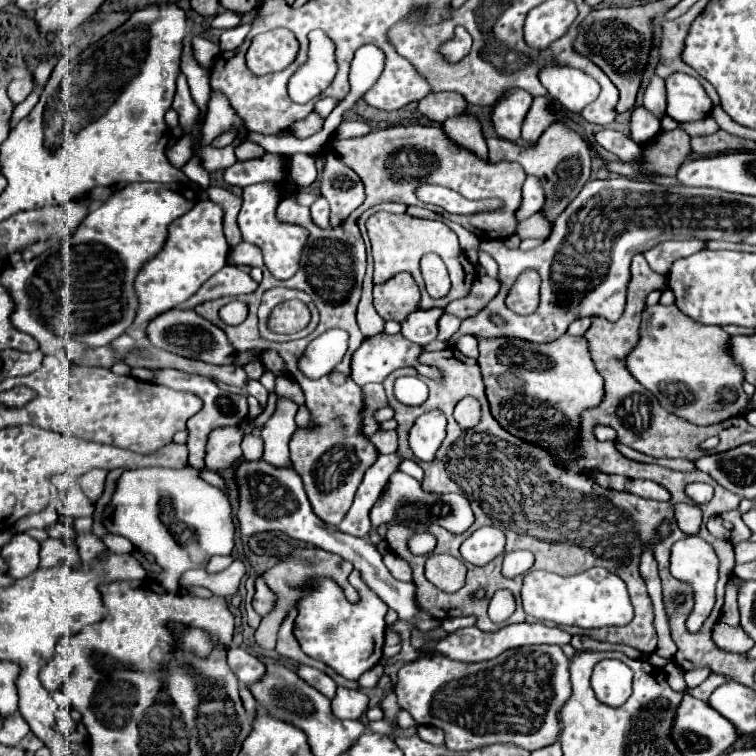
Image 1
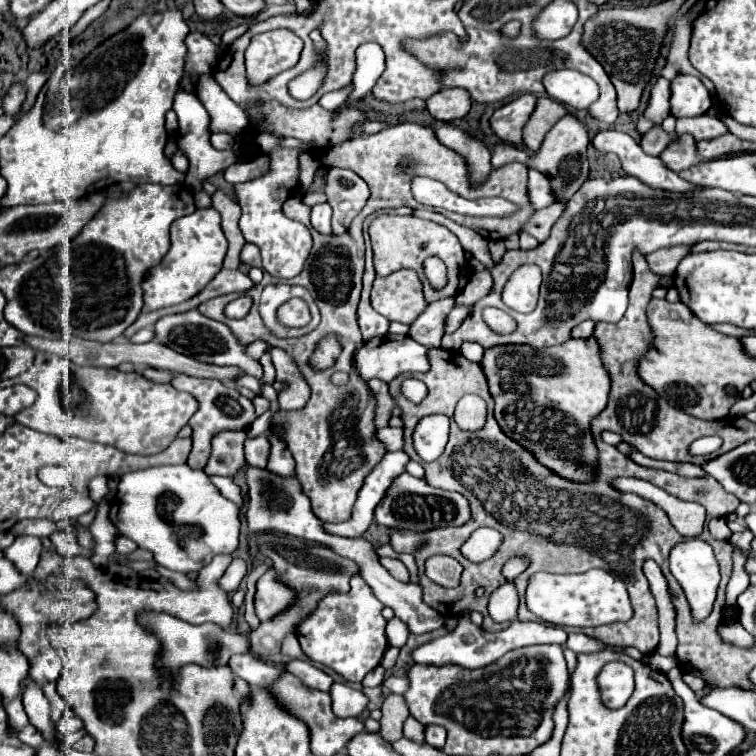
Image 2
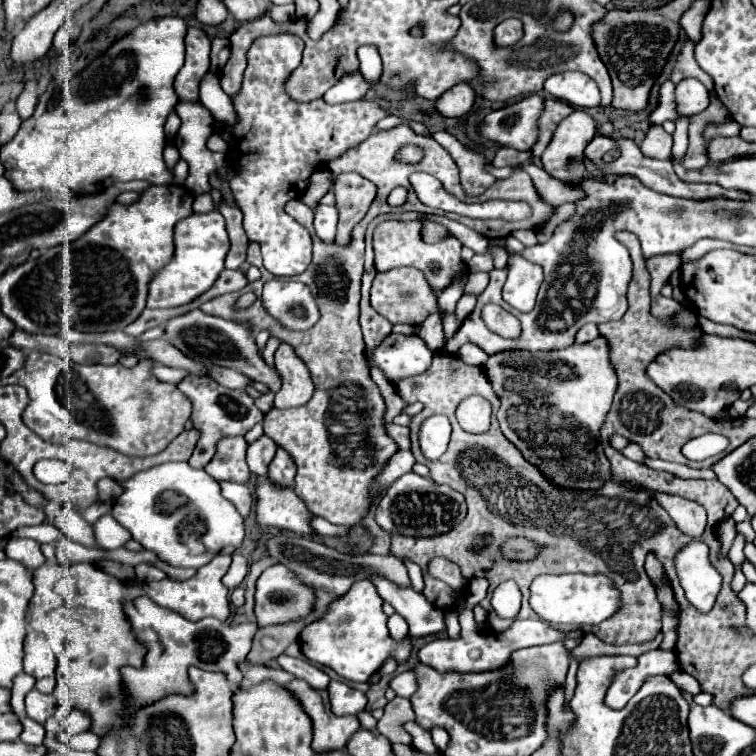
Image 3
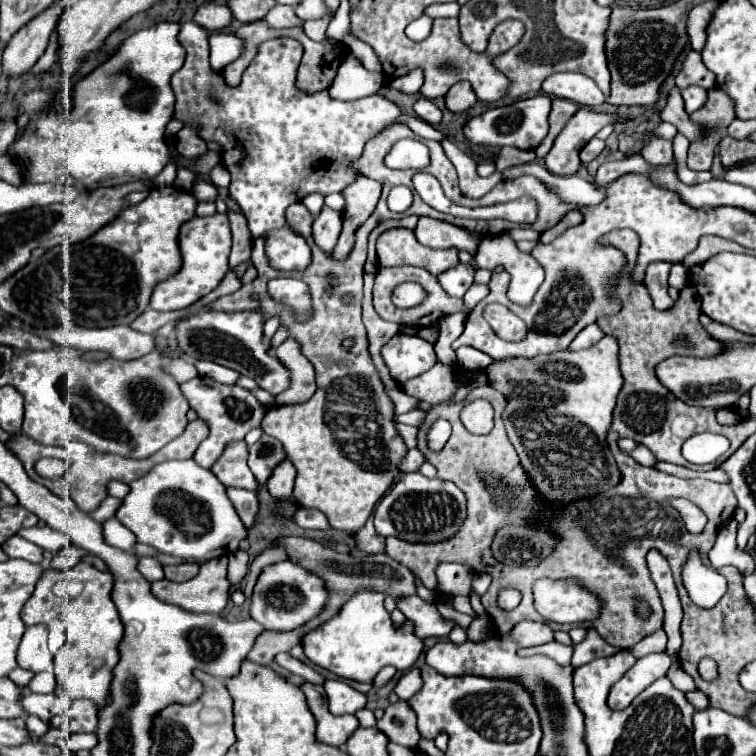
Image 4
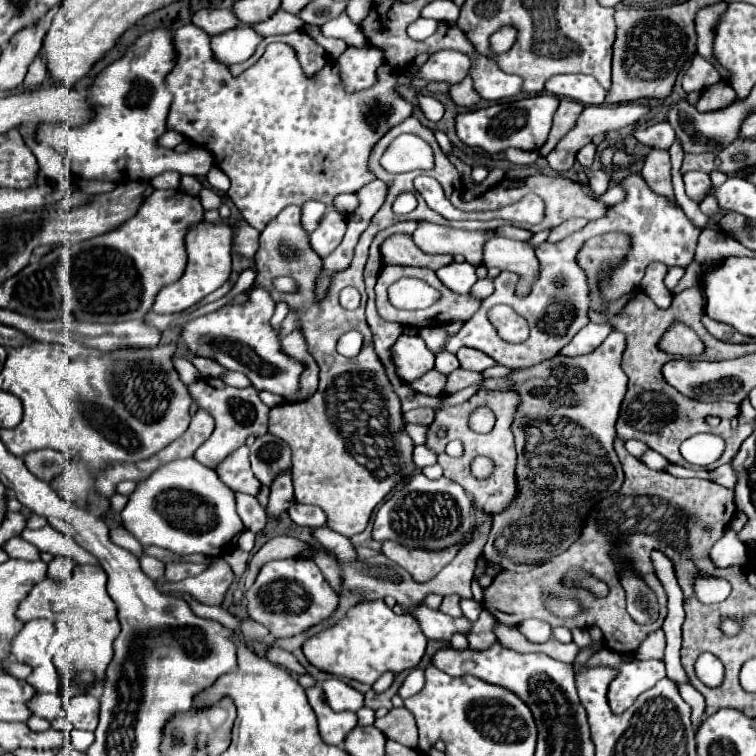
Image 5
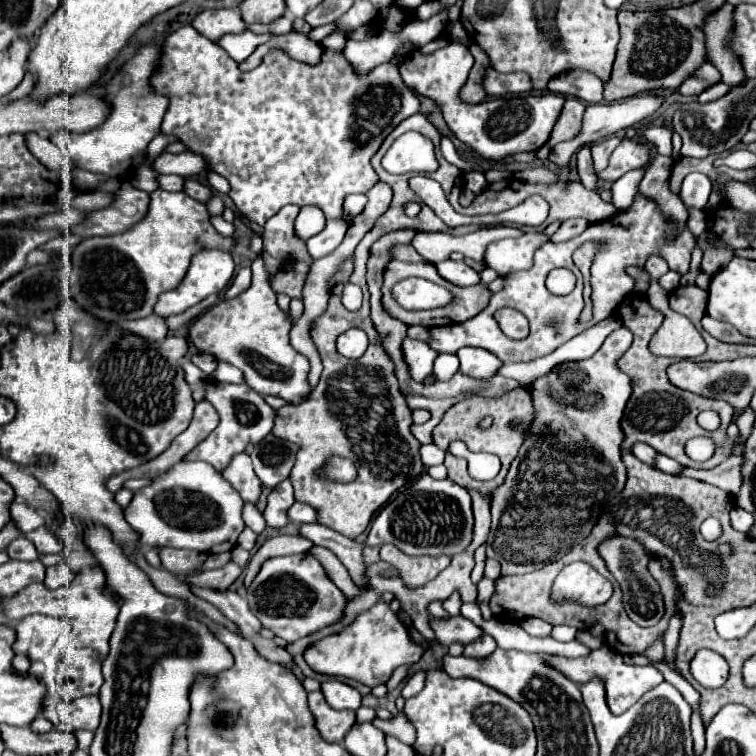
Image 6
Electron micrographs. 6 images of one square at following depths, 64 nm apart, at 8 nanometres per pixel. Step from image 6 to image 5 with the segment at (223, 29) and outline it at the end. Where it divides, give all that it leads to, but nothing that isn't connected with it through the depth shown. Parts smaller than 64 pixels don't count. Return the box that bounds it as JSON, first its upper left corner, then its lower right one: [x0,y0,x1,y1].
[192,8,240,36]

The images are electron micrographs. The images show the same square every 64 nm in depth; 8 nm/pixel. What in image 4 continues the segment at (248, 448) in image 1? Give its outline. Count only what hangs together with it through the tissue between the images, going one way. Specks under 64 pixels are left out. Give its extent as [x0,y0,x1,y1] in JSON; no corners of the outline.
[248,434,286,484]

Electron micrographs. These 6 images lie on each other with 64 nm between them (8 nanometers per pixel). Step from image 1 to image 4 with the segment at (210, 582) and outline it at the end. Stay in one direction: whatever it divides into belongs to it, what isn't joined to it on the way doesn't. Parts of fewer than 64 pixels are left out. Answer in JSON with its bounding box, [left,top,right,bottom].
[228,550,248,584]

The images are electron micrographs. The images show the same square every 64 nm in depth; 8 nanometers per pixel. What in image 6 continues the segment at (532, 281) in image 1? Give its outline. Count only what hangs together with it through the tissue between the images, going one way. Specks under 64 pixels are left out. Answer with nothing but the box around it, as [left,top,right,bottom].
[484,232,550,276]

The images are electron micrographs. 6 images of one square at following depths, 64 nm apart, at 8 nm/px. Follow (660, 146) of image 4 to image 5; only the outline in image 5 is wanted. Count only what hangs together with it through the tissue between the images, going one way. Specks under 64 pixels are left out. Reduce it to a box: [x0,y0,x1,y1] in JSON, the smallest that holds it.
[642,148,674,198]

